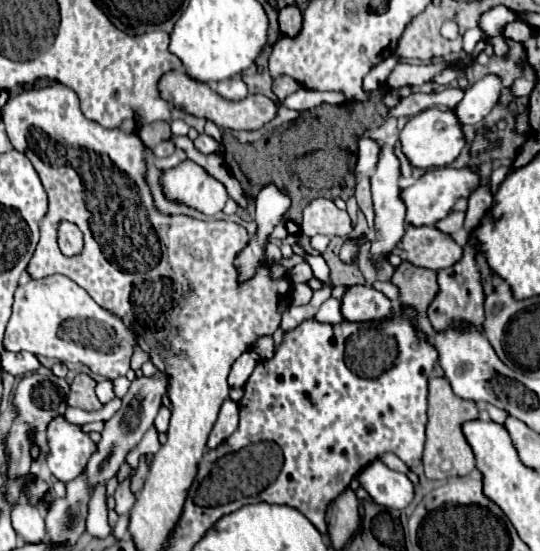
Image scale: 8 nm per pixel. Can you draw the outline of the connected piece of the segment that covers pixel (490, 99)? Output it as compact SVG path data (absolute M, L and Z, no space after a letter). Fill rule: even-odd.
M486 75L478 83L474 83L468 91L464 91L462 103L454 109L460 123L476 125L480 123L498 103L502 95L502 83L498 75Z

